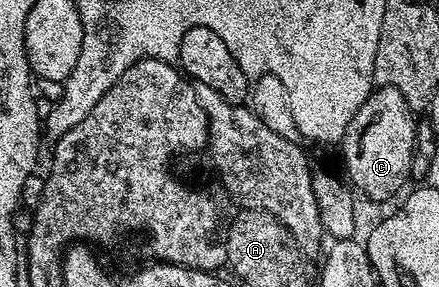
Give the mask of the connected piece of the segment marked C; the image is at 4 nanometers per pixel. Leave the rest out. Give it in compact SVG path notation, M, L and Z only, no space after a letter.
M392 86L378 87L371 92L370 97L356 111L352 123L348 123L346 133L342 136L342 161L346 164L349 184L364 196L374 201L386 201L398 192L403 192L402 184L409 182L410 164L412 163L413 143L416 139L416 113L410 109L404 95Z

